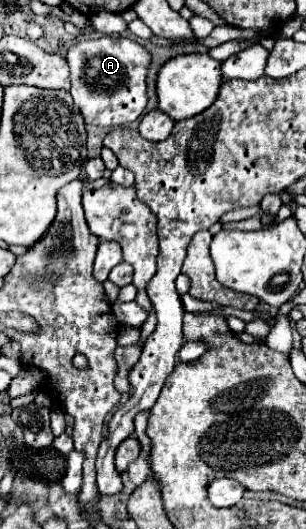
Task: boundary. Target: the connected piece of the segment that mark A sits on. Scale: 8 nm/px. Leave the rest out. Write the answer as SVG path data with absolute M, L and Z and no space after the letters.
M83 37L67 53L71 67L71 89L75 105L81 109L87 125L121 127L133 123L147 105L145 75L151 55L143 45L119 37Z

